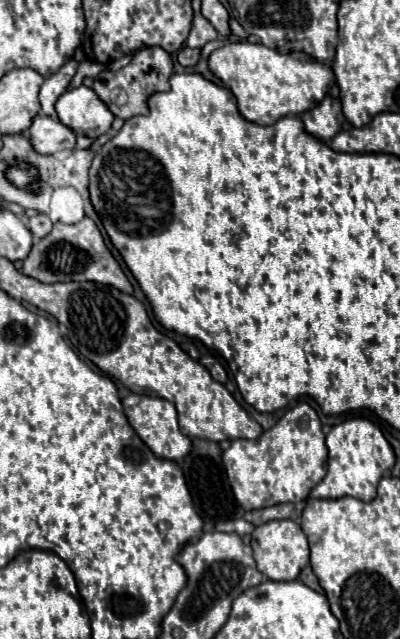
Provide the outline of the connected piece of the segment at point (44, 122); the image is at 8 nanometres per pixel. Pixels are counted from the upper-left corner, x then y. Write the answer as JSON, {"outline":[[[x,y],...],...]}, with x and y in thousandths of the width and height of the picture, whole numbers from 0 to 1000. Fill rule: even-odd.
{"outline":[[[95,180],[75,199],[75,221],[95,239],[175,236],[190,230],[190,208],[145,186]]]}

